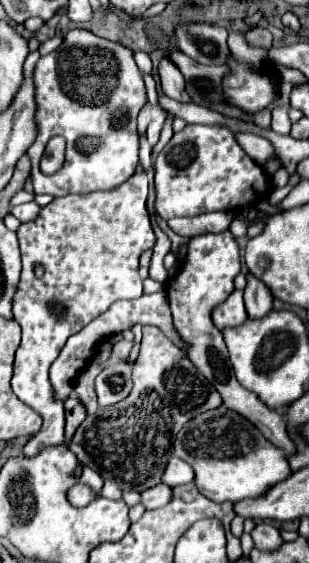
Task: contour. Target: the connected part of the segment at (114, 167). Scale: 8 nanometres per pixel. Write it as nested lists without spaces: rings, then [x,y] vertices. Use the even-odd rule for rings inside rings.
[[[75,28],[65,34],[63,44],[43,56],[35,68],[35,86],[37,86],[37,124],[39,136],[27,150],[31,158],[31,180],[35,194],[49,194],[61,198],[67,194],[89,194],[99,190],[113,190],[121,186],[129,176],[135,174],[139,164],[139,136],[137,136],[137,114],[147,102],[143,74],[133,60],[133,52],[121,44],[103,40],[89,30]],[[53,136],[63,136],[67,140],[65,166],[57,176],[45,176],[39,170],[39,160],[45,152],[45,144]]]

